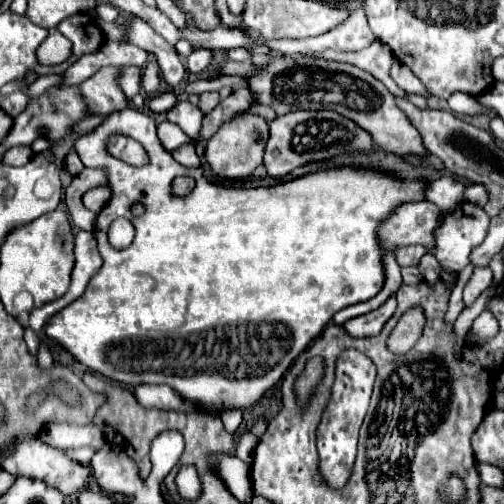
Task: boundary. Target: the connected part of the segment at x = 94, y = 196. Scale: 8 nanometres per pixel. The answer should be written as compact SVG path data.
M109 185L95 187L95 189L91 189L91 191L87 191L87 193L83 195L85 207L91 209L93 213L99 213L109 201L111 201L111 189L109 189Z

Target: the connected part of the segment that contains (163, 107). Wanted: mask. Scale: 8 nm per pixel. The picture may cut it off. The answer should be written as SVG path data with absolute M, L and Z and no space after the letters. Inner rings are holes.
M161 93L157 97L153 97L149 101L149 109L155 113L165 113L167 109L171 109L177 103L177 97L173 93Z

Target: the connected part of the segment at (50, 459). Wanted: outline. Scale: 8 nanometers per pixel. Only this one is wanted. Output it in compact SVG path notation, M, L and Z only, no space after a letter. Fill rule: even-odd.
M33 439L19 443L15 447L13 455L9 455L7 461L1 463L1 467L13 475L25 475L25 477L35 477L35 479L47 481L53 487L57 487L59 491L65 491L65 495L71 491L81 491L91 477L91 469L87 465L81 465L81 463L73 461L71 457L67 457L67 453L63 449L55 449L43 441L33 441Z

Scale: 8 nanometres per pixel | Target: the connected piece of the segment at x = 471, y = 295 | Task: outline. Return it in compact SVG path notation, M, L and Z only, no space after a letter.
M489 267L487 269L475 269L471 279L469 279L469 283L463 289L463 303L465 303L465 307L473 305L475 299L491 285L491 281L493 281L493 273L491 273Z

